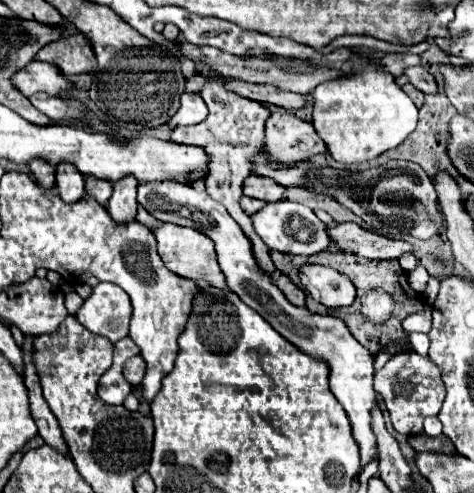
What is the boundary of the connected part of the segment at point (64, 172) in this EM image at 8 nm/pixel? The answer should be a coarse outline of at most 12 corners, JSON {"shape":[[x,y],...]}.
{"shape":[[56,167],[56,189],[66,203],[84,197],[84,175],[76,167]]}

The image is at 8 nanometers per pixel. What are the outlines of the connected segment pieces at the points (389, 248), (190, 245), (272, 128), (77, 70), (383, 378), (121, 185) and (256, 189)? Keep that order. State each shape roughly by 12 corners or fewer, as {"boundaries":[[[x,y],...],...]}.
{"boundaries":[[[356,223],[328,227],[332,249],[368,259],[398,259],[412,251]],[[162,223],[164,265],[186,279],[226,287],[204,233]],[[272,111],[266,153],[276,163],[326,151],[312,123]],[[66,35],[36,55],[64,75],[93,73],[97,60],[84,35]],[[414,351],[374,373],[392,425],[422,433],[446,397],[440,369]],[[134,177],[114,183],[106,209],[116,223],[136,221]],[[252,175],[244,181],[244,195],[276,203],[286,187],[270,177]]]}

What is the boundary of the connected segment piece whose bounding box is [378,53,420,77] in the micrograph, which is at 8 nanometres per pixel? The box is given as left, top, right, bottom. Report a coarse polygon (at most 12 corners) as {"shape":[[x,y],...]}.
{"shape":[[390,53],[378,59],[394,77],[406,67],[418,65],[418,55]]}

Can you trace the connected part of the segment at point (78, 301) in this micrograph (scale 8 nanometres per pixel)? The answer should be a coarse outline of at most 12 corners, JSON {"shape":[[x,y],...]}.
{"shape":[[76,291],[66,293],[66,309],[76,315],[82,303]]}

